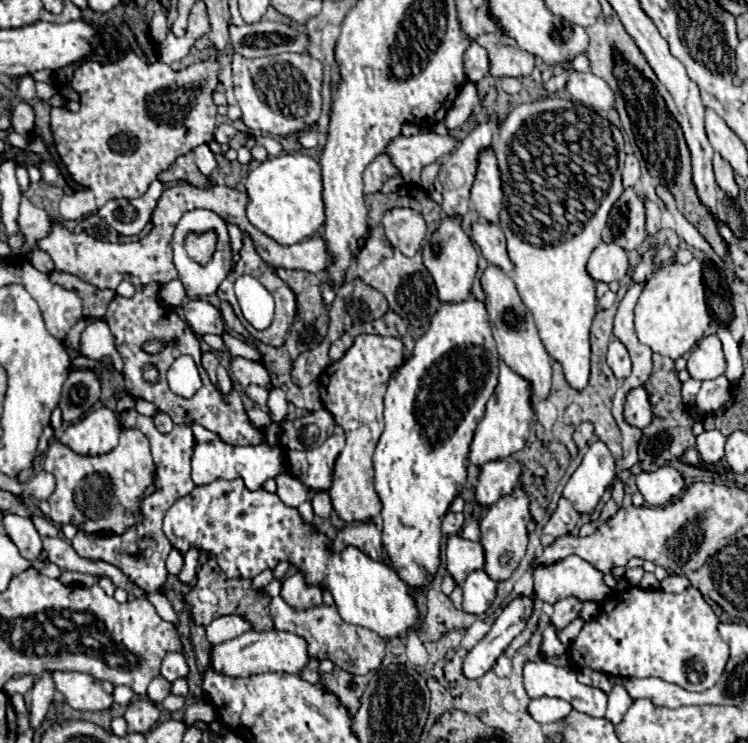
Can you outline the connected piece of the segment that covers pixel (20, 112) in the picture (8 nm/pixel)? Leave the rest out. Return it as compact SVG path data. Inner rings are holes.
M18 103L14 107L12 127L16 133L30 133L34 129L34 109L28 103Z

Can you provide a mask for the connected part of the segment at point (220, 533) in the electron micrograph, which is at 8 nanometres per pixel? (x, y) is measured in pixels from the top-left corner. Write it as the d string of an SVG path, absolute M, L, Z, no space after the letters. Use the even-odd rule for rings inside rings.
M216 479L210 485L194 487L192 493L178 499L166 513L164 533L172 547L182 553L186 553L190 545L196 545L216 557L228 577L254 579L264 569L274 569L280 561L288 559L306 573L310 585L330 589L344 621L366 627L382 639L406 637L410 631L416 631L420 617L416 601L410 587L392 567L370 559L356 547L332 553L324 535L312 531L296 509L286 507L276 493L268 493L266 489L252 493L244 489L240 479Z

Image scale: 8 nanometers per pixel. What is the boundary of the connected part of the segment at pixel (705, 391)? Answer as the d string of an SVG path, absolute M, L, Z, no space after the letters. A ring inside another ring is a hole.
M718 377L712 381L704 381L700 393L696 397L696 407L702 413L718 411L730 399L730 381L726 377Z

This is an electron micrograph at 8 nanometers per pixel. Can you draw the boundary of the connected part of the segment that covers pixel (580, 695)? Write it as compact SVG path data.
M542 659L536 661L526 661L524 665L524 687L530 699L540 699L540 697L560 697L568 703L574 705L576 711L586 713L590 717L604 717L606 713L606 693L600 693L600 689L592 689L576 679L576 673L568 667L560 667Z

